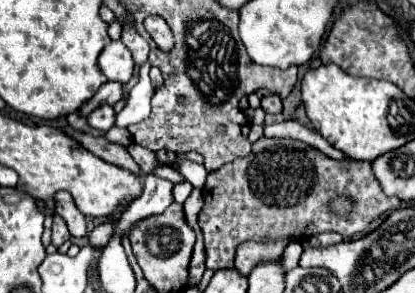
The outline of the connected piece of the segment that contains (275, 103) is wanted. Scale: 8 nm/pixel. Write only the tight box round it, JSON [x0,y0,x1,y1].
[261,96,283,114]

